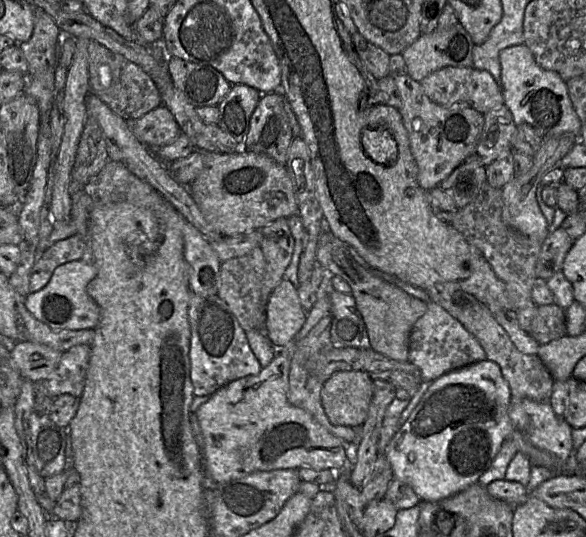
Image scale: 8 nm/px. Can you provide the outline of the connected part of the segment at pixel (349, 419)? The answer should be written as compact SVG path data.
M338 371L323 385L322 406L333 425L360 427L367 419L373 380L364 371Z

